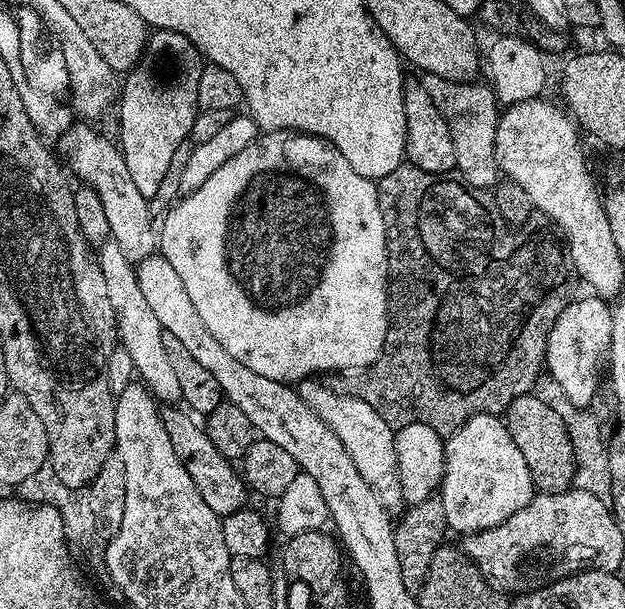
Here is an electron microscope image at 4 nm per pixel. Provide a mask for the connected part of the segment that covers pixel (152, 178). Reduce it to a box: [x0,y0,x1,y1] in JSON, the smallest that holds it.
[117,30,205,201]

